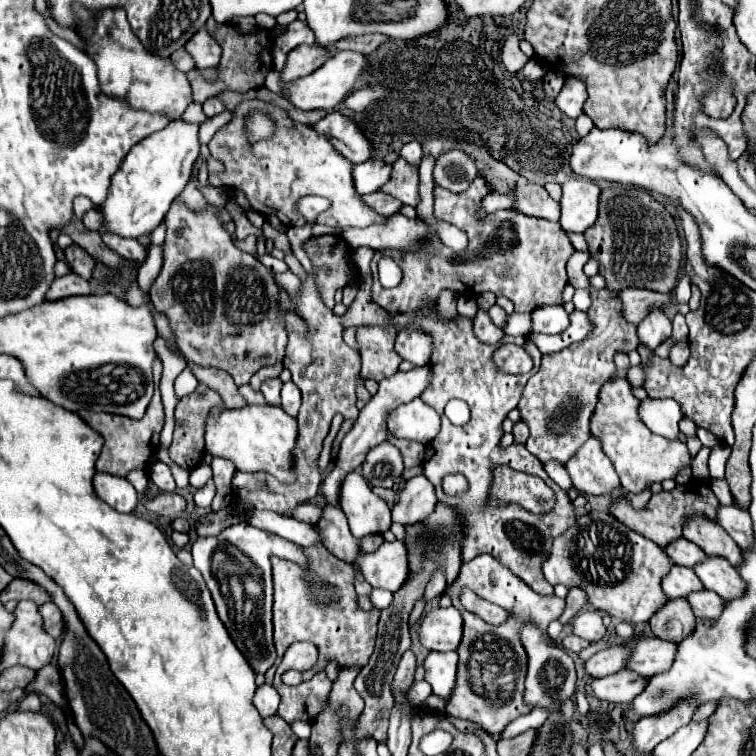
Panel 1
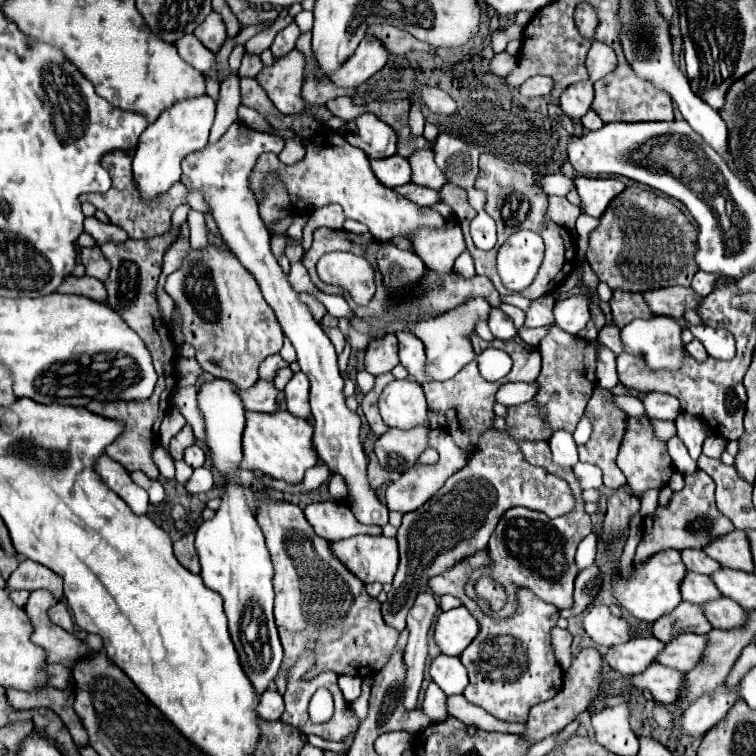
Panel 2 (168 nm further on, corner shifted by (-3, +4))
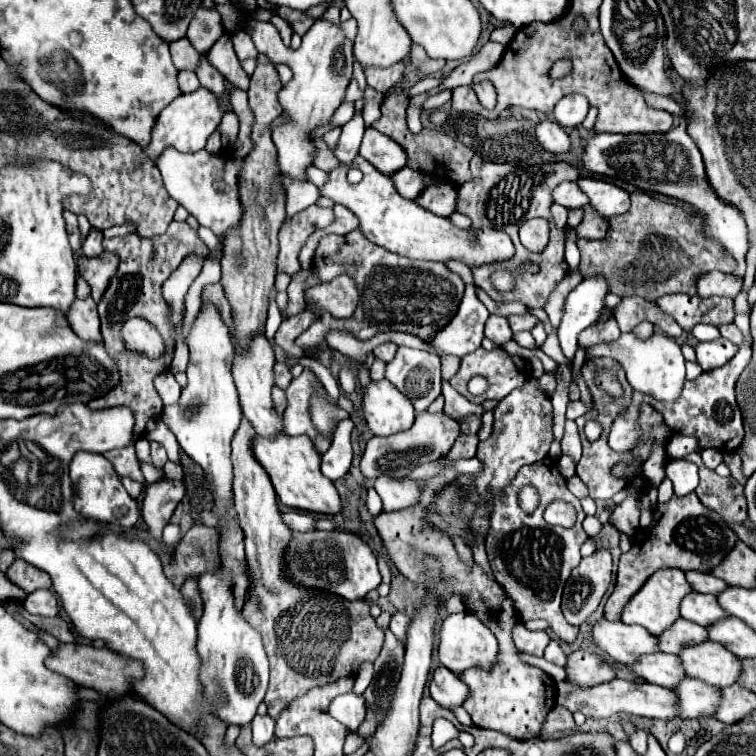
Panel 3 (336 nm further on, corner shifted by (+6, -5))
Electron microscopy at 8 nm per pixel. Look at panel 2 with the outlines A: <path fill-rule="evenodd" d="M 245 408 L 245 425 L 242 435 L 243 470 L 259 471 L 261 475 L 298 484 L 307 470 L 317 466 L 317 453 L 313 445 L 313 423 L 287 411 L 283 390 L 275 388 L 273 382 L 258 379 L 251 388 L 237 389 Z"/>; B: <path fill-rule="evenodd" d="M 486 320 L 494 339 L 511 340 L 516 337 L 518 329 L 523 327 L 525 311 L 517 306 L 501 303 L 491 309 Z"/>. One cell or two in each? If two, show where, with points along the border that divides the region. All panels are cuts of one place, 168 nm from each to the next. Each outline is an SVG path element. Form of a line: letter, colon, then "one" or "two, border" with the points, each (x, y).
A: two, border (245, 411), (266, 412), (286, 411)
B: two, border (497, 308), (510, 318), (517, 329)

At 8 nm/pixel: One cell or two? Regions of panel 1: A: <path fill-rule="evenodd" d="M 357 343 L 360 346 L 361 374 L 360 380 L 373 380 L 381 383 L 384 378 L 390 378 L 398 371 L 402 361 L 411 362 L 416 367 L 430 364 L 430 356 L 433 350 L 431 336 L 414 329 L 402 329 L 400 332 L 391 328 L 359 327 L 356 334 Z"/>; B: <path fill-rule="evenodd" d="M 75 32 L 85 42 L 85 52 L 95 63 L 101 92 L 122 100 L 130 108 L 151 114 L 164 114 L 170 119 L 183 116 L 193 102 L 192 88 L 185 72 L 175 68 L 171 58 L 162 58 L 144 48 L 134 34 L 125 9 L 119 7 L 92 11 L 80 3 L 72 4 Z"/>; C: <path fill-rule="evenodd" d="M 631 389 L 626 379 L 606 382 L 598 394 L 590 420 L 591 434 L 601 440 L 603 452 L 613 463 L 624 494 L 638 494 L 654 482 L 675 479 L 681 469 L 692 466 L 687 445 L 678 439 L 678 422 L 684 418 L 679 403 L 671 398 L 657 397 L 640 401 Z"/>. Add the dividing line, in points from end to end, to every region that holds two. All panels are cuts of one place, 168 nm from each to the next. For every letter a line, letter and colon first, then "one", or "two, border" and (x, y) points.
A: two, border (398, 332), (394, 337), (393, 347), (402, 360)
B: one
C: two, border (640, 401), (637, 405), (637, 414), (644, 425), (663, 438), (677, 439)

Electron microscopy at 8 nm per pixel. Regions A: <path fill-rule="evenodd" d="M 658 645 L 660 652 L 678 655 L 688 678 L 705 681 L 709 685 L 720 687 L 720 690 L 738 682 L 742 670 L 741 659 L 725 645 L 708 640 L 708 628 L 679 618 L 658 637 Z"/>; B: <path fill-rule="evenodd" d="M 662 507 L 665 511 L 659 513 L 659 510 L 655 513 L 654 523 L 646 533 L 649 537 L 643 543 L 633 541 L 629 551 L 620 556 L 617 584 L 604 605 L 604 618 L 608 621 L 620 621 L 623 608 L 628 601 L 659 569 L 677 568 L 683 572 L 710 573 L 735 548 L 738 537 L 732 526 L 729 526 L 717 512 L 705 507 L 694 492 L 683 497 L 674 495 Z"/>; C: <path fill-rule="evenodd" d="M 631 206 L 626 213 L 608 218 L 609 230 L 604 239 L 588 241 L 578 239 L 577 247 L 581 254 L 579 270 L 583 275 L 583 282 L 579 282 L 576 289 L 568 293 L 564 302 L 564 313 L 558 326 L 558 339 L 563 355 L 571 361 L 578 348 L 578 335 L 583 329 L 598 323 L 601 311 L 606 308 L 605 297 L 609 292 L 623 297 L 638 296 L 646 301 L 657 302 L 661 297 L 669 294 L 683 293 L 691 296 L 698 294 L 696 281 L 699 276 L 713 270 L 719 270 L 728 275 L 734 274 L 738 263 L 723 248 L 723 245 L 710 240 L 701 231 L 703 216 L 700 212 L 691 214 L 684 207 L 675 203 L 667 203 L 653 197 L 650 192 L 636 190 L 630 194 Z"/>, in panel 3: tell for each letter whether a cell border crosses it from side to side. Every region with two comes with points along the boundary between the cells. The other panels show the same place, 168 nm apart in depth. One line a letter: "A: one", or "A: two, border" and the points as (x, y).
A: two, border (708, 640), (686, 646), (677, 654)
B: one
C: two, border (584, 278), (601, 274), (606, 279), (607, 287), (610, 291)

